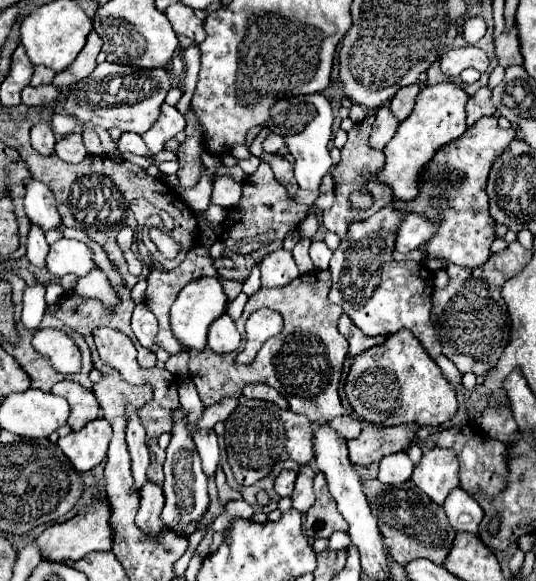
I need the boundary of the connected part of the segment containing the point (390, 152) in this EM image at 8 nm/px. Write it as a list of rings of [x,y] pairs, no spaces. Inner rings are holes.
[[[443,80],[435,86],[425,86],[417,94],[417,102],[407,120],[403,120],[387,146],[383,148],[385,166],[379,172],[379,180],[393,188],[397,200],[413,200],[417,196],[417,178],[419,172],[431,161],[433,154],[447,142],[459,138],[465,130],[465,104],[469,96],[455,82]]]

